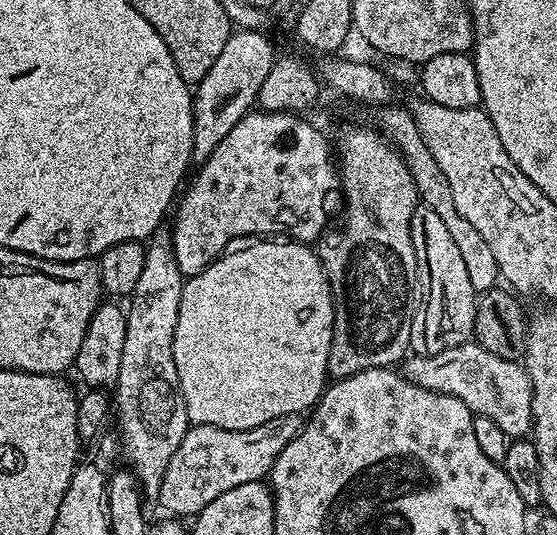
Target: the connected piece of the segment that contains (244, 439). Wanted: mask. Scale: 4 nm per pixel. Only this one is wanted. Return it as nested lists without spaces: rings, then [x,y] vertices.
[[[299,414],[279,416],[275,420],[267,420],[267,424],[246,430],[190,425],[179,448],[173,450],[171,460],[165,464],[159,503],[163,509],[173,513],[170,515],[196,516],[200,510],[207,508],[207,504],[211,504],[211,500],[215,500],[215,496],[223,496],[223,492],[239,488],[239,484],[262,481],[275,464],[279,452],[295,440],[302,425],[303,418]]]

